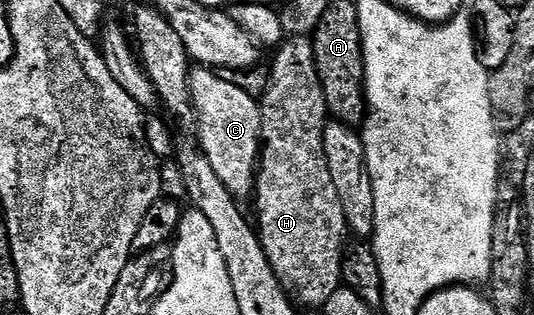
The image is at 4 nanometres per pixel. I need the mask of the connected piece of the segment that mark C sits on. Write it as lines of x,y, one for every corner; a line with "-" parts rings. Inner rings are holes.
196,65
189,70
190,93
196,110
194,130
200,134
199,150
214,165
218,181
226,185
231,195
237,200
253,194
258,174
260,157
260,105
254,96
244,93
237,85
232,85
217,75
211,67

